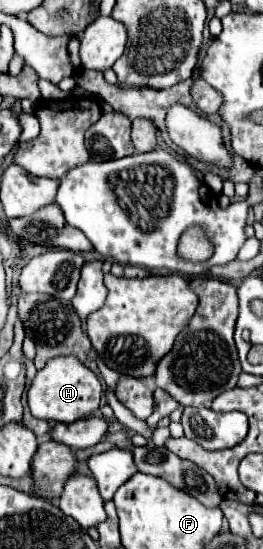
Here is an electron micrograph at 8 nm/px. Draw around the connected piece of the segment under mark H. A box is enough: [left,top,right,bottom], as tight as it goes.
[28,356,102,422]

